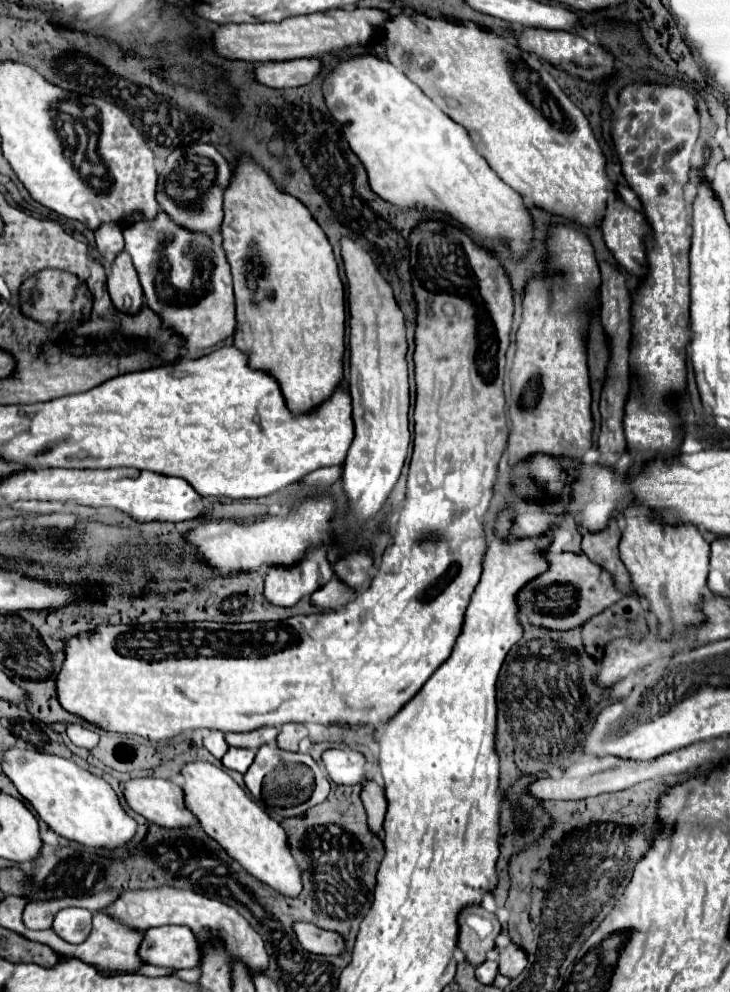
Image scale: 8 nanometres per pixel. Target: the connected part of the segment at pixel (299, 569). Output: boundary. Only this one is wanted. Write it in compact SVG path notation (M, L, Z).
M310 553L310 557L298 561L294 569L268 569L264 595L274 605L292 607L304 595L312 595L330 579L332 569L326 553Z

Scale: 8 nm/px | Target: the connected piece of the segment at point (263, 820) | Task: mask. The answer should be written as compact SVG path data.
M194 759L182 767L184 803L200 821L200 827L216 839L250 875L268 883L286 897L302 891L302 871L290 855L284 829L220 767Z

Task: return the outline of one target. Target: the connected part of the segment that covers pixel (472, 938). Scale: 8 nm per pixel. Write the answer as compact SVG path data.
M460 917L460 939L458 939L458 947L464 951L466 961L474 967L478 967L482 961L486 961L486 953L490 949L494 949L494 939L498 933L492 933L486 941L482 941Z

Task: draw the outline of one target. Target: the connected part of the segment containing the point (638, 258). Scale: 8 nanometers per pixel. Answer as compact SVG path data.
M616 193L608 199L608 209L602 219L602 235L608 249L614 253L616 261L630 273L630 275L644 275L646 273L646 249L644 249L644 235L650 233L648 223L642 213L632 209L624 203L624 199Z

